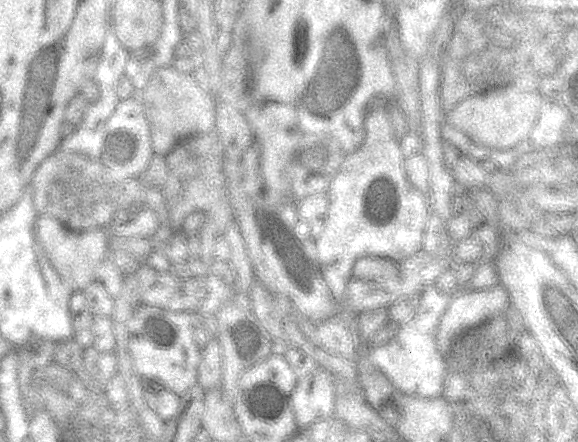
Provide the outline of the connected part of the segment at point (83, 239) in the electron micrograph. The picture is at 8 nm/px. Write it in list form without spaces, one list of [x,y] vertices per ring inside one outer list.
[[[38,216],[36,234],[51,266],[72,292],[83,292],[96,281],[96,270],[108,251],[107,228],[73,232],[54,218]]]

